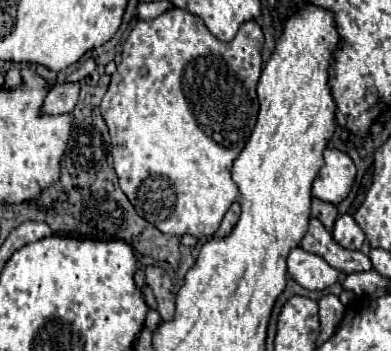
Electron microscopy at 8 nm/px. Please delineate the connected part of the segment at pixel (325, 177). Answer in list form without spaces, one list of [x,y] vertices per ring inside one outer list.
[[[326,149],[324,151],[324,167],[320,169],[318,177],[314,179],[312,185],[312,195],[320,201],[338,205],[342,199],[348,197],[354,177],[356,177],[356,167],[352,159],[338,151],[338,149]]]

